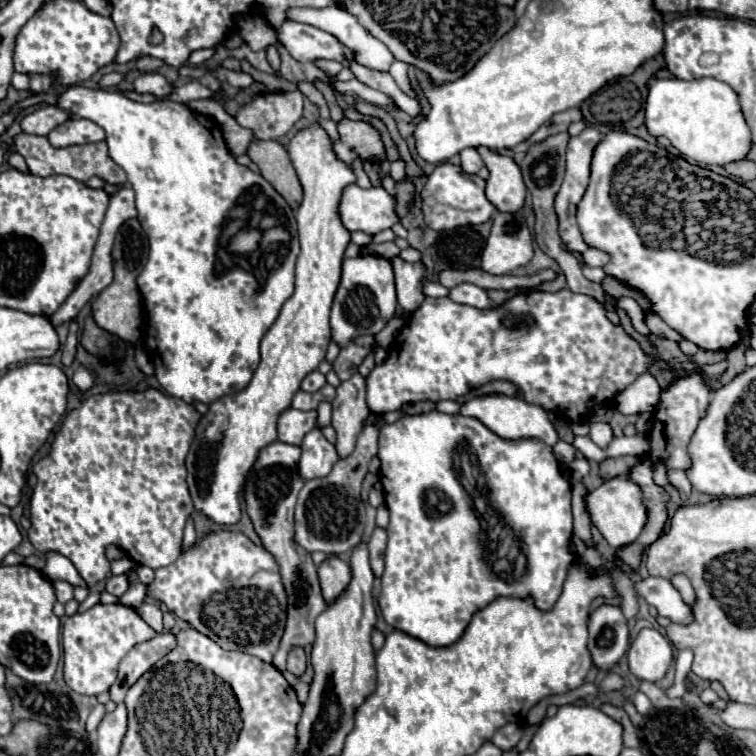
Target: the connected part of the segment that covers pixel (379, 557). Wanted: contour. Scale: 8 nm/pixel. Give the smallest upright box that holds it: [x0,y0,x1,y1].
[369,527,387,577]

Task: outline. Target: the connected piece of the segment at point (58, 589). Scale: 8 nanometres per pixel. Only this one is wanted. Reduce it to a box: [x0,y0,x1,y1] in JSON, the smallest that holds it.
[53,581,73,603]

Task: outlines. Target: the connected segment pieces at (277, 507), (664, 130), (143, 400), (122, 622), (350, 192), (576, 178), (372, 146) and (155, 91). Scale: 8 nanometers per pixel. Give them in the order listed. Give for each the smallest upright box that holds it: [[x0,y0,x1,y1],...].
[[243,441,327,671],[645,77,753,170],[29,389,201,587],[63,603,157,695],[339,185,401,235],[555,129,603,253],[335,119,385,163],[133,73,173,99]]

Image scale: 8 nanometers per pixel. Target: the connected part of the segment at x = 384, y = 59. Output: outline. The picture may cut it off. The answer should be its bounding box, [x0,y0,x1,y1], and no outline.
[289,7,393,71]

